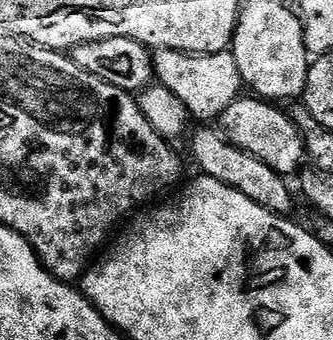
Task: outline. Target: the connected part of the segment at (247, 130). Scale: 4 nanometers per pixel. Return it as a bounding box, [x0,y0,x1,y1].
[219,98,307,178]

